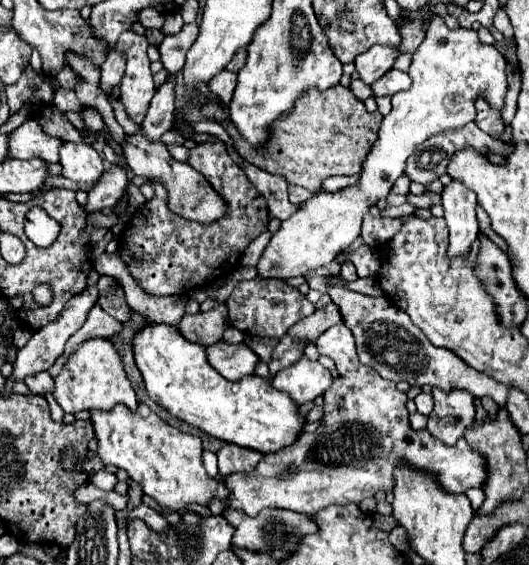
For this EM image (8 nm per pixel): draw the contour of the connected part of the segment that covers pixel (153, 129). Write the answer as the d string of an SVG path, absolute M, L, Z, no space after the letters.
M166 80L166 84L162 84L156 90L156 96L152 98L140 128L144 136L154 142L160 140L162 134L172 130L172 126L174 126L174 84L172 80Z

